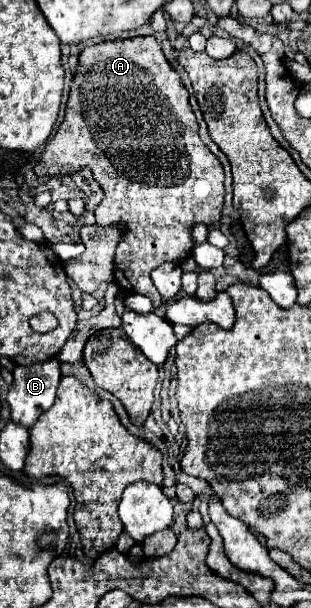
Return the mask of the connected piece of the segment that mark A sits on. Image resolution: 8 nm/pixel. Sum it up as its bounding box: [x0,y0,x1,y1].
[34,36,224,308]

